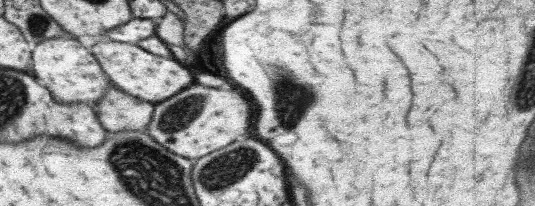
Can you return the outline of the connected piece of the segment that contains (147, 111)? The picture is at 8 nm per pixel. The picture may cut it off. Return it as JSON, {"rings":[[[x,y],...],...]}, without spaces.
{"rings":[[[111,86],[97,102],[96,116],[110,133],[146,130],[152,120],[154,107],[154,103],[140,100]]]}

